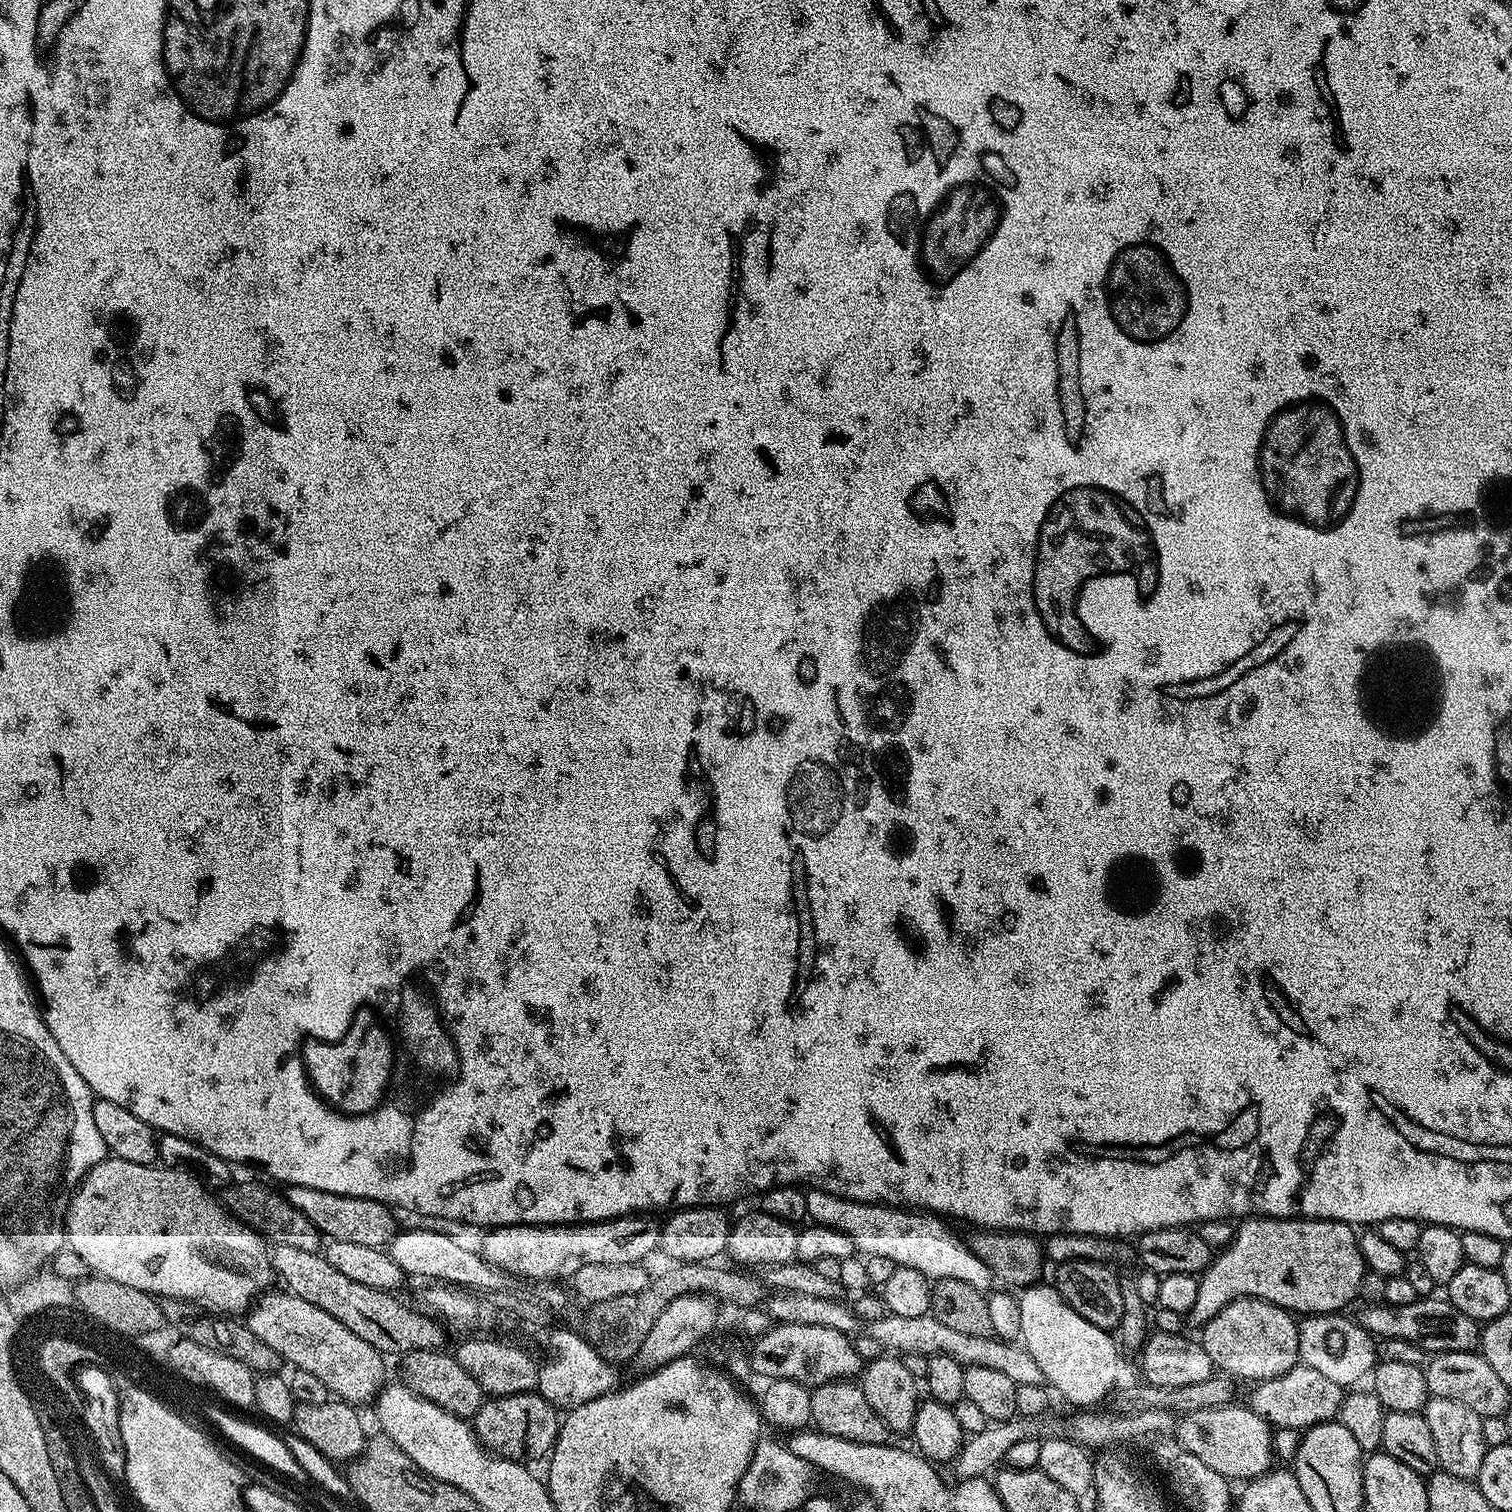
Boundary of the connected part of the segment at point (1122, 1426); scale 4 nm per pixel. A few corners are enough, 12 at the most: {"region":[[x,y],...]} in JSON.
{"region":[[1082,1410],[1049,1425],[1022,1415],[965,1439],[960,1480],[987,1477],[1023,1439],[1061,1436],[1104,1450],[1171,1433],[1170,1410]]}

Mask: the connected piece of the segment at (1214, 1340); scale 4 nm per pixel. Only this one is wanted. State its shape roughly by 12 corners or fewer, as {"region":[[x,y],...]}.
{"region":[[1249,1296],[1199,1333],[1213,1369],[1237,1381],[1301,1363],[1298,1320]]}

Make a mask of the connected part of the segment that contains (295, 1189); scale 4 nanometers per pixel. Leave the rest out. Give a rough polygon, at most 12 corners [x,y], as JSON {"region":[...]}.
{"region":[[287,1185],[321,1237],[384,1248],[398,1231],[376,1200]]}

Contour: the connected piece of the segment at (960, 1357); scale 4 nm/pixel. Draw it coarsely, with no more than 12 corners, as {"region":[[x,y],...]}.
{"region":[[931,1314],[866,1328],[889,1353],[949,1356],[1022,1386],[1045,1383],[1027,1348],[974,1338]]}

